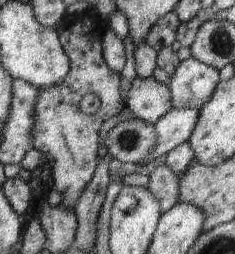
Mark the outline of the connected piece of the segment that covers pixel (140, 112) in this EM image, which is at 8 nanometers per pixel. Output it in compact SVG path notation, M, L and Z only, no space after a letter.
M136 77L127 90L125 106L138 119L154 125L172 108L168 85L161 84L155 77L146 79Z

